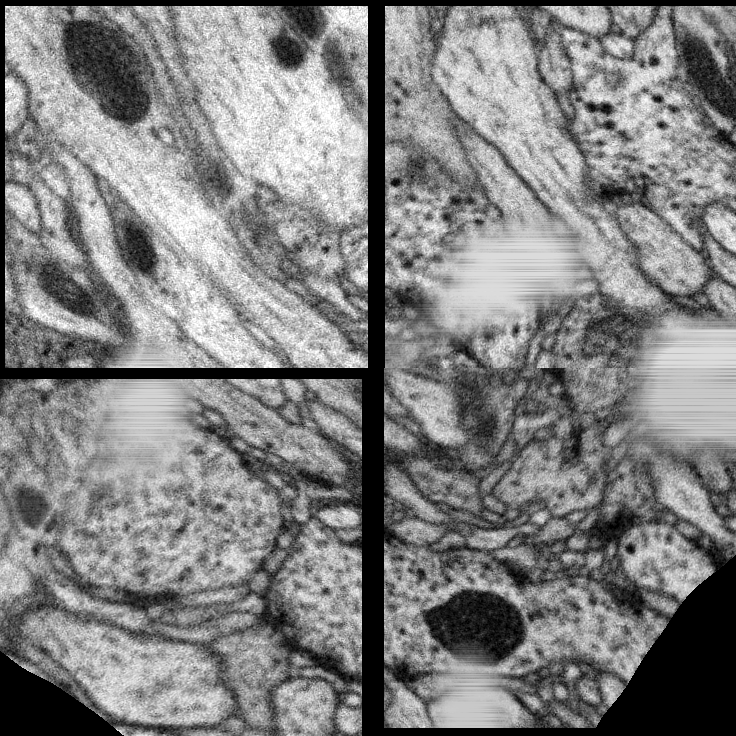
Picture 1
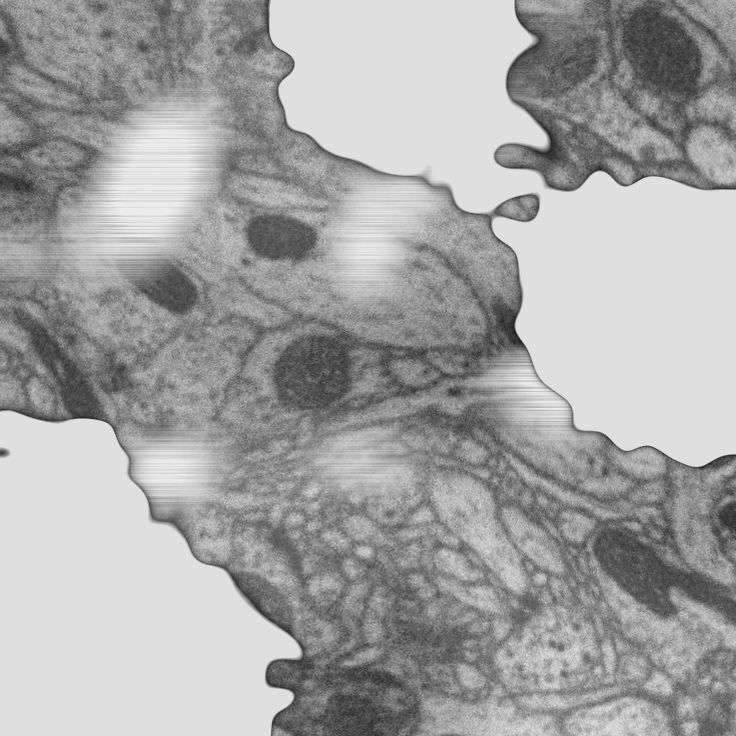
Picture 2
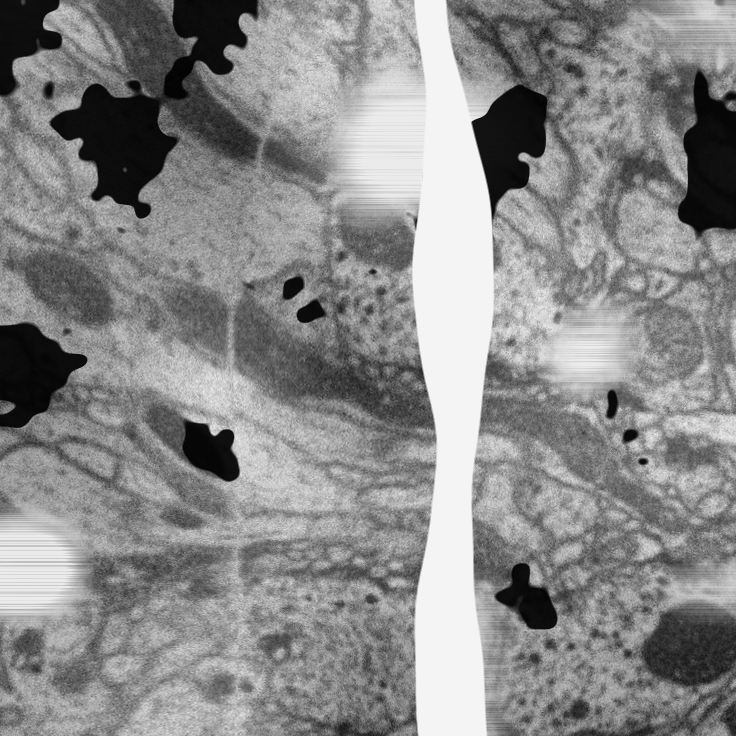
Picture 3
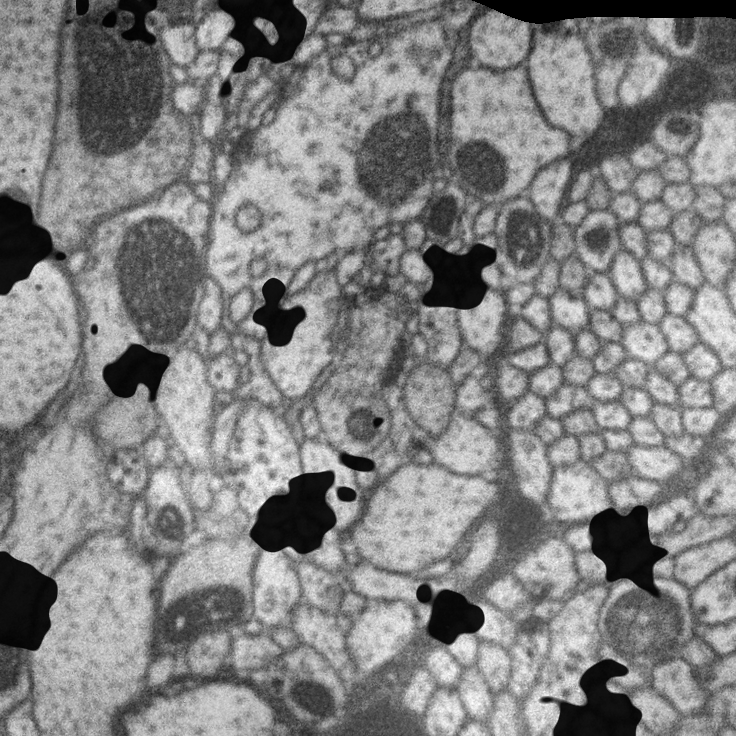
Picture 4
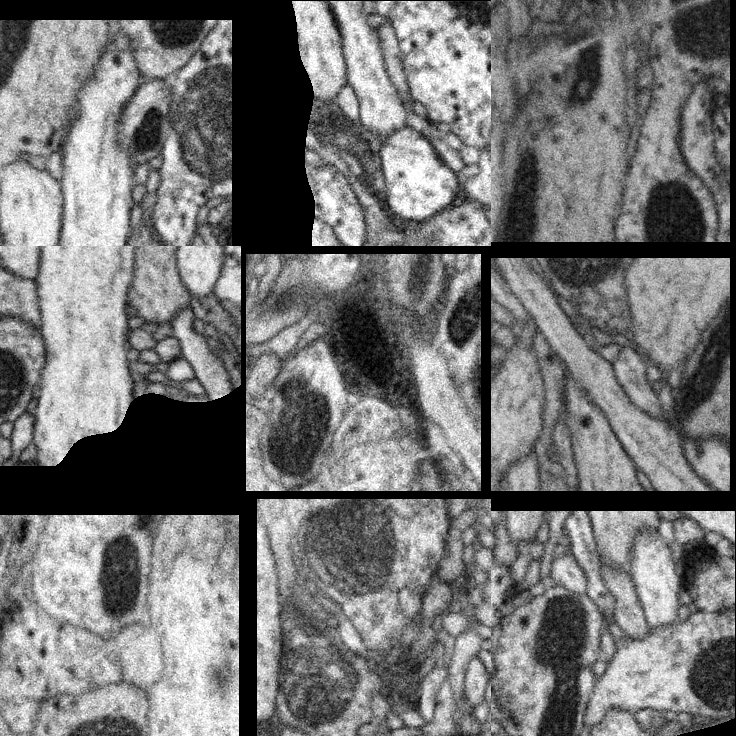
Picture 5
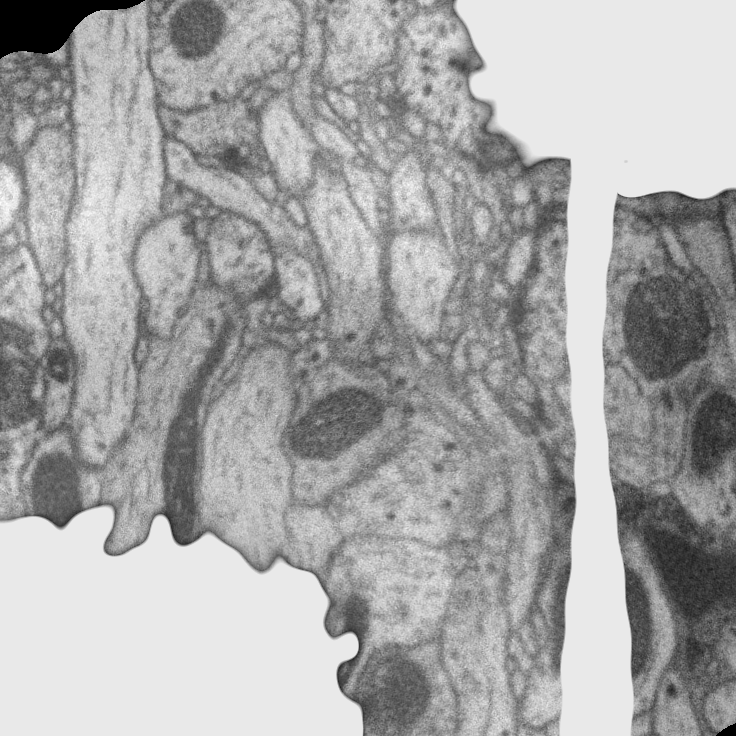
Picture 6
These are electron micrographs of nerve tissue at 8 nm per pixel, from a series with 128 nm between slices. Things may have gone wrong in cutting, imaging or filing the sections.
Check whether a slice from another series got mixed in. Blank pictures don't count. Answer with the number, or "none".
4

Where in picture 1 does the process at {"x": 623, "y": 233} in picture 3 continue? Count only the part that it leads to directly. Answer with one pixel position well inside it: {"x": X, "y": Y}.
{"x": 673, "y": 265}

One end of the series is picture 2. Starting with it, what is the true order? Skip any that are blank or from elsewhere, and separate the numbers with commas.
2, 5, 6, 1, 3

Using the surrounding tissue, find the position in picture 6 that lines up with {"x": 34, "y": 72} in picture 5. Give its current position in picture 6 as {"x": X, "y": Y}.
{"x": 168, "y": 395}

